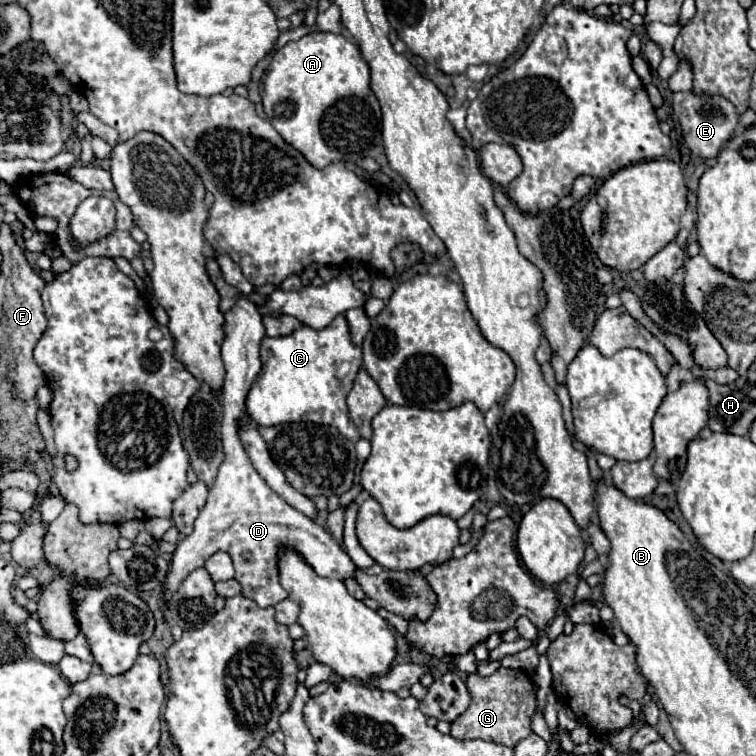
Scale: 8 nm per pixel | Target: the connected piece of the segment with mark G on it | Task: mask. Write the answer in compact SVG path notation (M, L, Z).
M499 667L489 677L479 677L473 673L467 677L465 685L471 693L471 703L467 711L451 723L451 735L455 739L483 739L515 747L521 739L533 733L531 717L535 713L535 689L525 671Z

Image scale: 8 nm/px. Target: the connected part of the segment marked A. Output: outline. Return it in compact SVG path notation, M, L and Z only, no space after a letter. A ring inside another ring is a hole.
M307 33L299 41L289 41L279 49L265 73L263 109L277 133L317 169L333 161L355 163L381 141L381 109L369 87L369 65L363 61L359 47L343 35Z

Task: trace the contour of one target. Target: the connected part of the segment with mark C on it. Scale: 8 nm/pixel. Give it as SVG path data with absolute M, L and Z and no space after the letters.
M337 315L325 329L301 325L285 337L265 337L261 341L261 371L257 373L247 399L245 411L261 427L311 421L333 425L351 441L359 439L357 427L349 421L345 397L353 387L353 377L363 365L361 349L351 343L345 315Z

